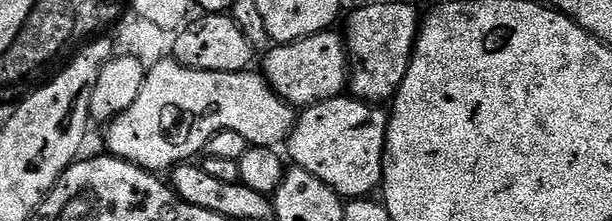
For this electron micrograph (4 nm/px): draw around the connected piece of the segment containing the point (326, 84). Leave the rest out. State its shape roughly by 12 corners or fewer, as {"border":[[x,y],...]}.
{"border":[[341,32],[275,44],[261,58],[288,105],[341,97],[350,56]]}

